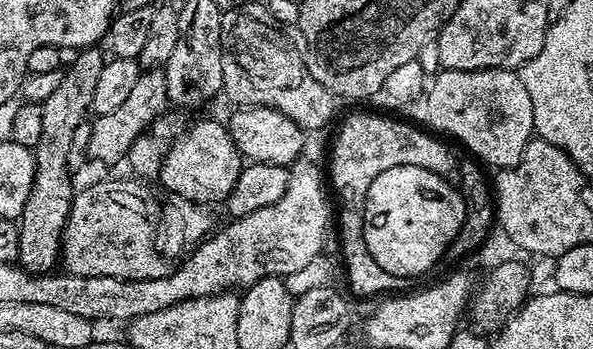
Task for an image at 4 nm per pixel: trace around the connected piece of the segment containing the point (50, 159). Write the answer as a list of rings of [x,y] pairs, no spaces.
[[[96,47],[79,50],[73,56],[76,58],[73,59],[72,66],[67,66],[62,83],[41,104],[41,139],[34,148],[36,154],[36,179],[30,199],[24,208],[24,215],[18,221],[18,261],[29,273],[43,275],[55,270],[62,257],[64,228],[72,210],[72,199],[74,196],[72,173],[68,170],[68,160],[74,156],[74,150],[71,147],[74,131],[77,130],[79,124],[86,121],[87,113],[90,113],[92,109],[94,87],[98,87],[98,79],[102,76],[102,67],[106,57],[105,54],[100,54],[98,50],[99,48]]]

